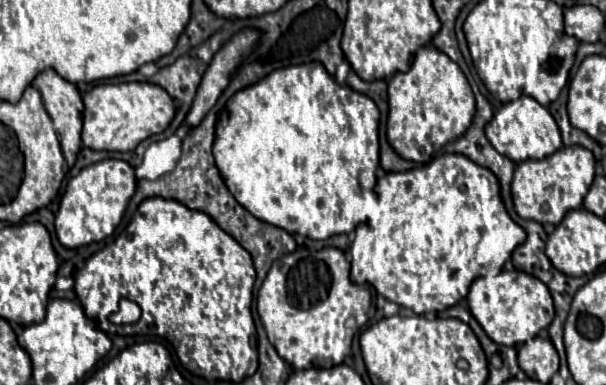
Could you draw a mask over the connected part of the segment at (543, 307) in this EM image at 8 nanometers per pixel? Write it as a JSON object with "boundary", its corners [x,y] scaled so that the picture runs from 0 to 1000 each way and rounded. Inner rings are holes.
{"boundary":[[[832,701],[818,717],[785,722],[772,758],[772,800],[802,868],[818,894],[832,899],[851,899],[888,873],[891,857],[904,852],[914,826],[914,790],[904,748],[878,712],[858,701]]]}

